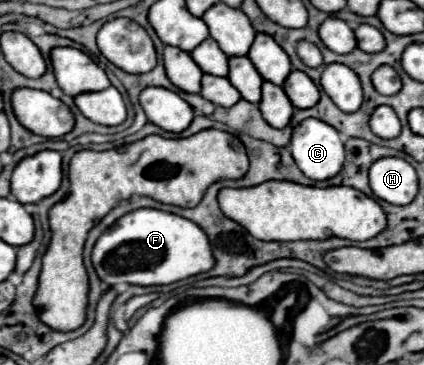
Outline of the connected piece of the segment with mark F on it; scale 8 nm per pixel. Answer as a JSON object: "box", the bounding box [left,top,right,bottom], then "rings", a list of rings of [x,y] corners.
{"box":[91,208,215,286],"rings":[[[153,208],[133,210],[125,216],[121,216],[111,228],[107,228],[93,246],[91,262],[93,262],[93,268],[95,268],[97,276],[107,286],[115,286],[115,284],[121,284],[121,282],[135,284],[135,286],[173,284],[177,280],[207,272],[207,270],[211,270],[211,264],[215,264],[211,260],[209,240],[205,236],[205,232],[195,222],[191,222],[187,218],[181,218],[181,216],[175,216],[175,214],[169,214],[169,212],[163,212],[163,210],[153,210]]]}

